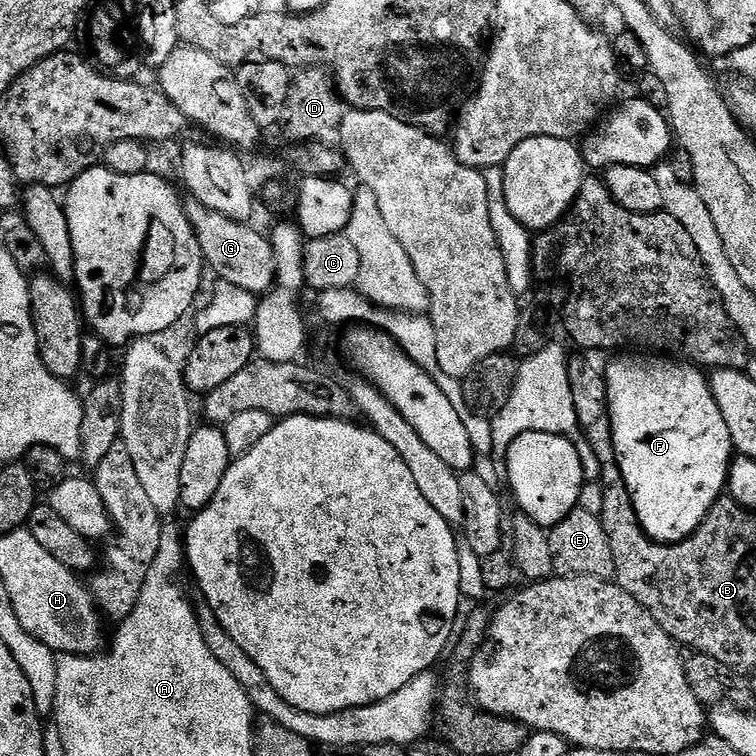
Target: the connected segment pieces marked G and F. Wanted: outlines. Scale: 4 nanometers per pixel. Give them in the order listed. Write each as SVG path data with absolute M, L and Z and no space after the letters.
M188 198L184 200L184 213L198 240L204 255L205 265L216 275L217 281L225 280L230 286L253 294L272 291L275 282L274 250L267 235L255 232L251 223L231 220L229 216L218 214L202 202Z
M624 354L621 356L624 357L621 360L614 361L609 368L606 368L608 413L612 419L612 441L616 451L616 461L620 467L622 478L628 487L628 493L643 532L651 540L655 540L657 544L679 544L681 540L687 540L693 532L696 532L713 505L725 495L728 483L728 469L731 468L734 459L730 430L726 426L726 420L721 416L721 411L717 408L717 403L713 400L711 385L705 379L702 380L701 375L703 373L699 367L688 362L681 362L675 358L665 358L660 354Z

